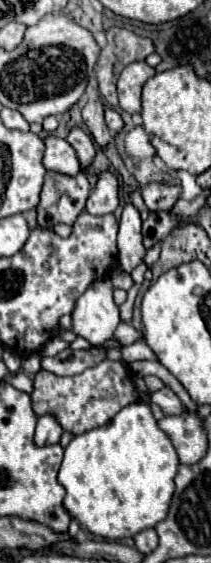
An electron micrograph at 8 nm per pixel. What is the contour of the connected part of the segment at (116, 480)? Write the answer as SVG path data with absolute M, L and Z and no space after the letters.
M135 402L125 406L111 422L75 436L65 448L65 458L59 470L59 482L67 490L63 506L81 522L81 526L85 526L95 536L109 540L129 538L145 528L153 528L167 516L175 492L173 478L177 470L179 456L169 436L159 428L151 408L145 402Z

